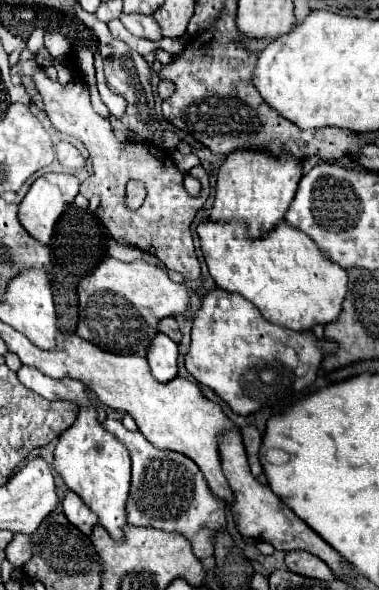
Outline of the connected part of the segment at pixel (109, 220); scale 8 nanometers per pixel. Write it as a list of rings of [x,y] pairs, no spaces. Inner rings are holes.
[[[37,66],[33,78],[43,96],[45,114],[49,116],[51,124],[59,132],[79,138],[89,150],[89,160],[95,172],[81,184],[81,194],[85,198],[93,198],[95,194],[101,198],[103,210],[99,212],[99,218],[109,234],[119,242],[131,244],[157,256],[169,270],[183,274],[185,280],[197,280],[201,276],[201,266],[191,238],[191,222],[209,196],[209,176],[205,174],[205,170],[201,166],[191,168],[189,174],[201,182],[199,198],[191,198],[189,192],[183,188],[185,174],[177,170],[169,152],[149,142],[117,142],[109,120],[93,110],[87,84],[61,84],[59,80],[51,80],[41,66]],[[129,180],[141,180],[147,188],[147,200],[137,210],[129,210],[125,204],[125,186]]]

